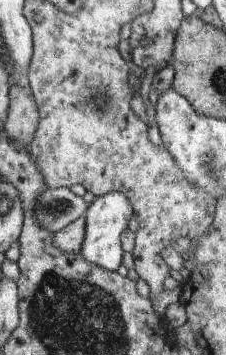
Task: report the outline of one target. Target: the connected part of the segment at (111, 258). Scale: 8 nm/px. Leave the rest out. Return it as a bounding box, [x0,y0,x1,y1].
[80,192,134,272]

